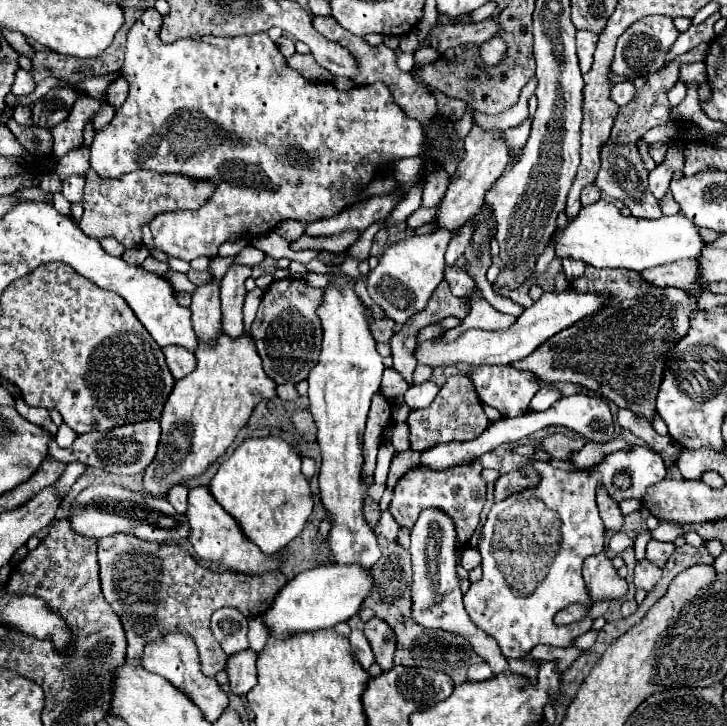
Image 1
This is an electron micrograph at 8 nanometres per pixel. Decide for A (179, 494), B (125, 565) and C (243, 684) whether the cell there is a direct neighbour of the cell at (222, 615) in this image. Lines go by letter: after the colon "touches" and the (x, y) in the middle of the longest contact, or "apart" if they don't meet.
A: apart
B: touches (211, 628)
C: touches (237, 652)

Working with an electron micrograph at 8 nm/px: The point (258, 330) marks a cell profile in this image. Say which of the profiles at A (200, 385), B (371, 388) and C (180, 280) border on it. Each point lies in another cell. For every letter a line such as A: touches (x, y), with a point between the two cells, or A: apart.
A: touches (262, 361)
B: touches (322, 333)
C: apart

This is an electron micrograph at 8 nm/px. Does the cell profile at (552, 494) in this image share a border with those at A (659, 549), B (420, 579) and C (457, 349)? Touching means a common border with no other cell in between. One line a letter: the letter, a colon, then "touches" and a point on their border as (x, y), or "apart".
A: apart
B: touches (481, 628)
C: apart

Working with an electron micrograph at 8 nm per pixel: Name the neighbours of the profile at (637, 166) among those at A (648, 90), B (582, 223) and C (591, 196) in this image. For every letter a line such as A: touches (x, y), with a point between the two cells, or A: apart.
A: touches (621, 142)
B: touches (646, 217)
C: touches (597, 186)

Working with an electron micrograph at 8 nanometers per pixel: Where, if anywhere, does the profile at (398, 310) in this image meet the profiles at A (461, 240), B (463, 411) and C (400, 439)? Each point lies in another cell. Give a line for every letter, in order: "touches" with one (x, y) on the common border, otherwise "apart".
A: touches (446, 250)
B: apart
C: apart

